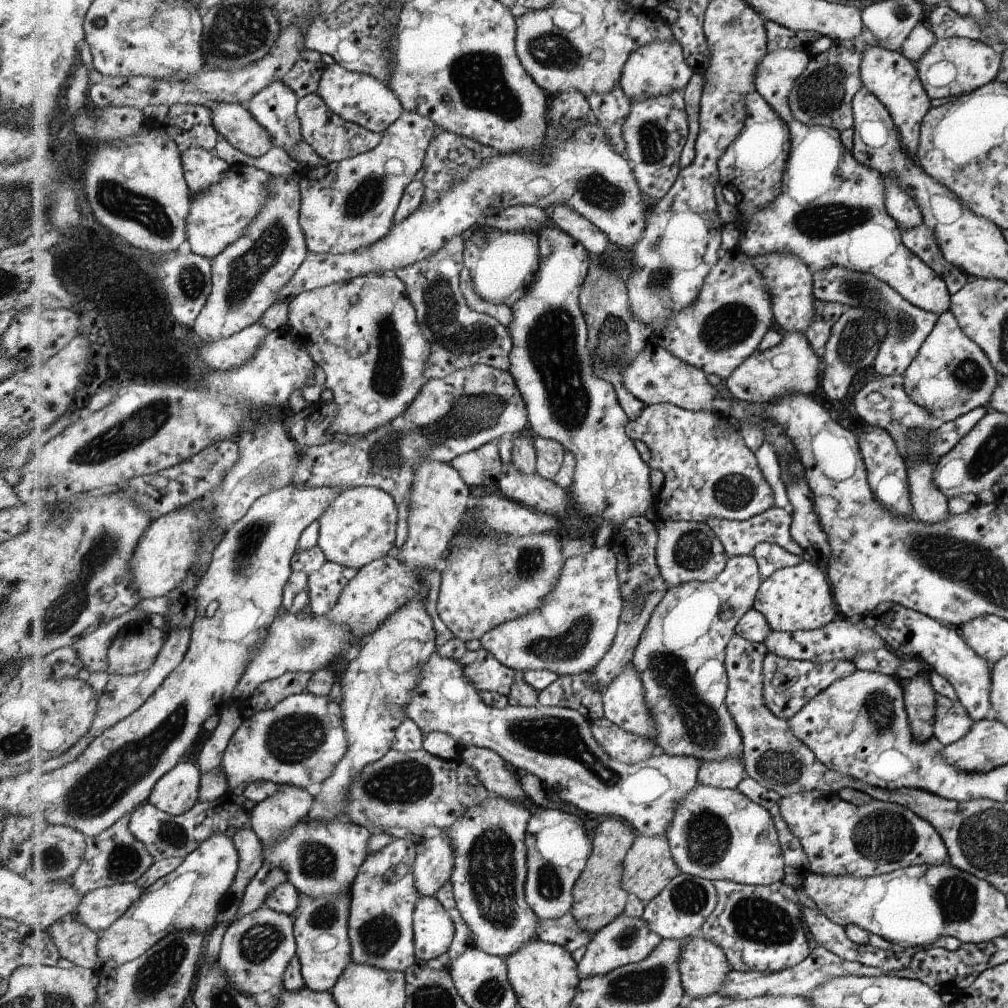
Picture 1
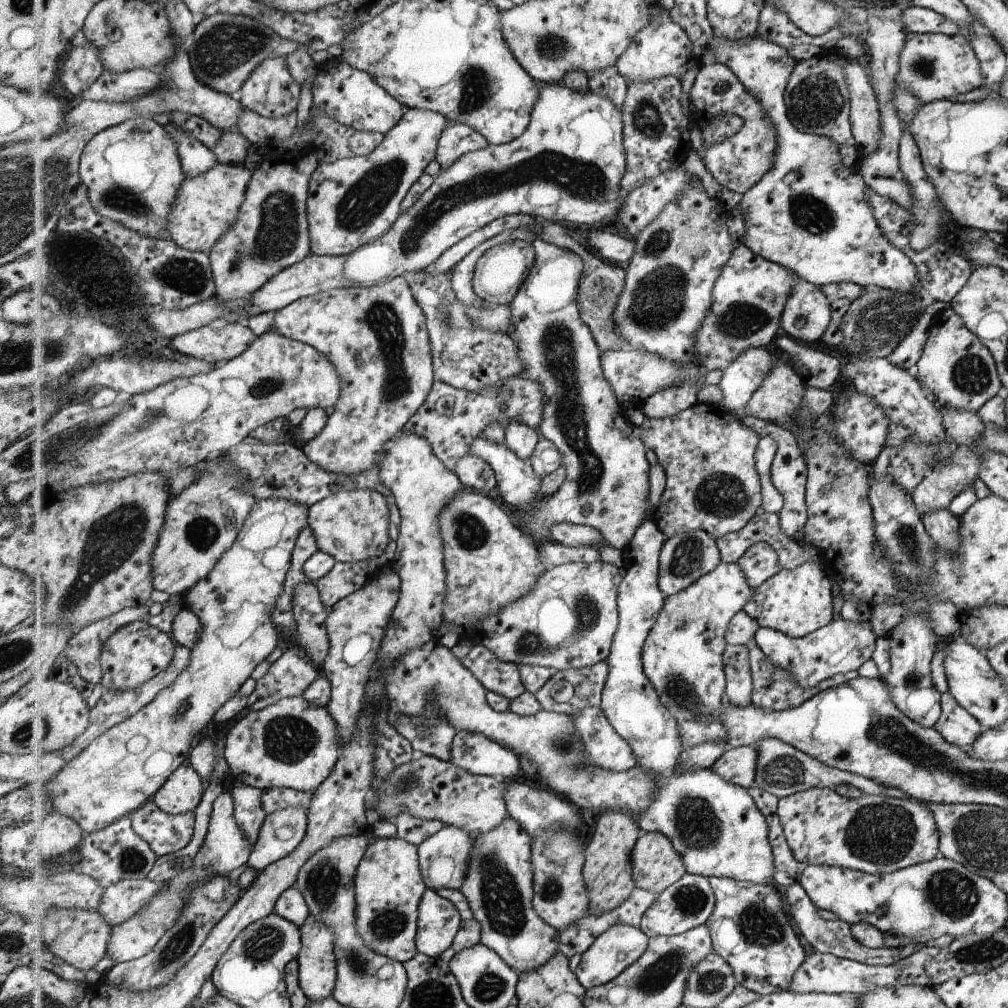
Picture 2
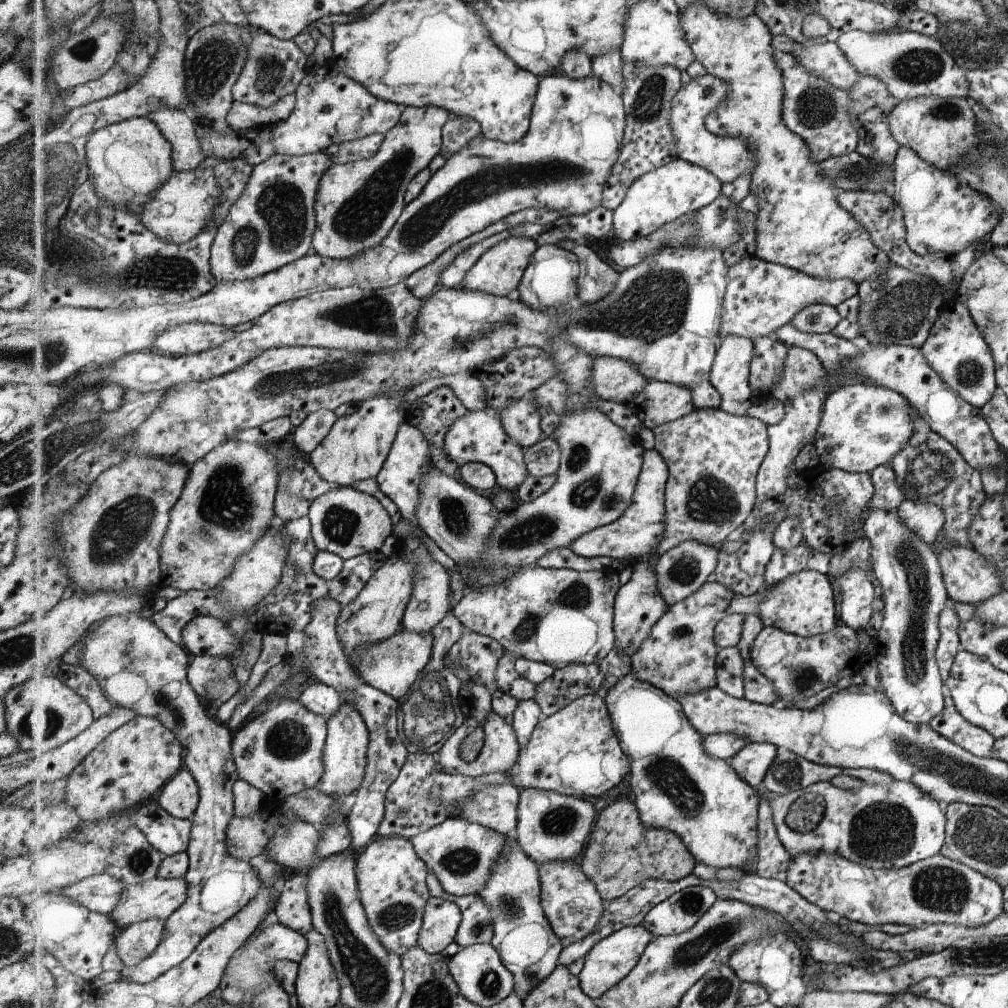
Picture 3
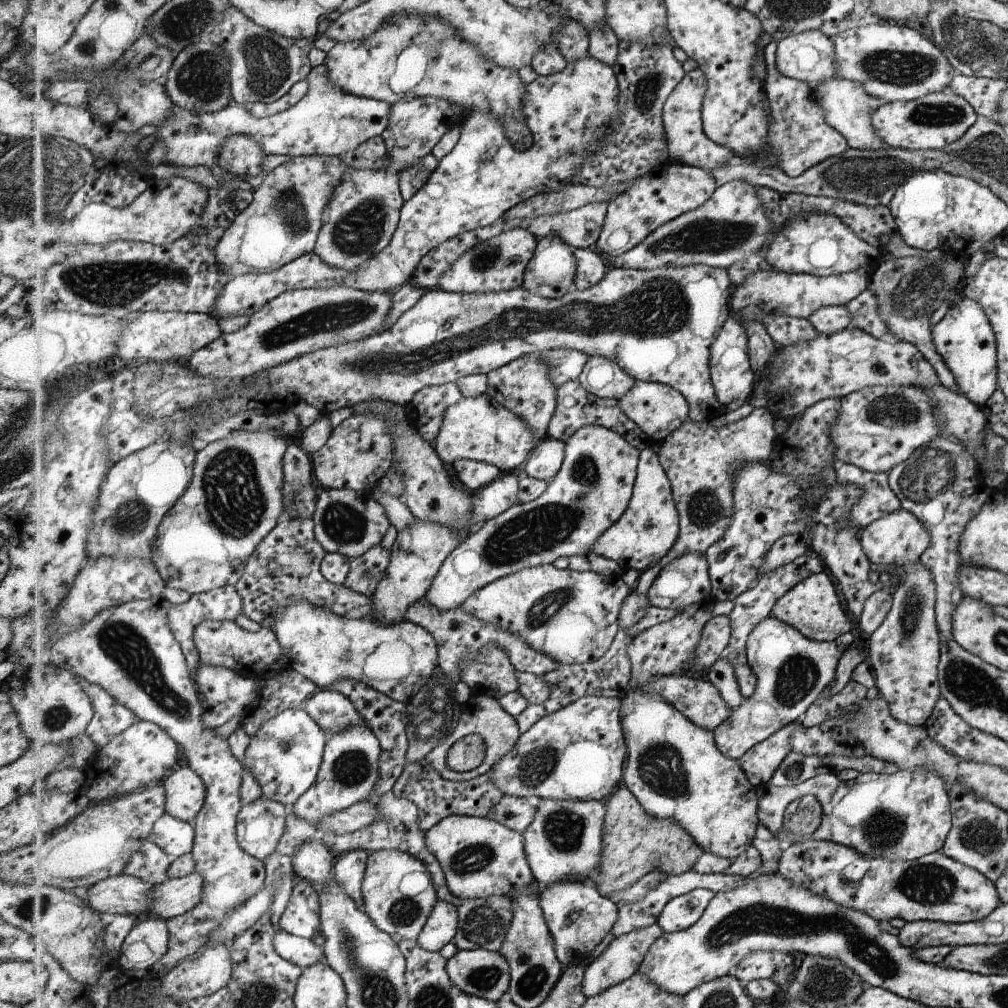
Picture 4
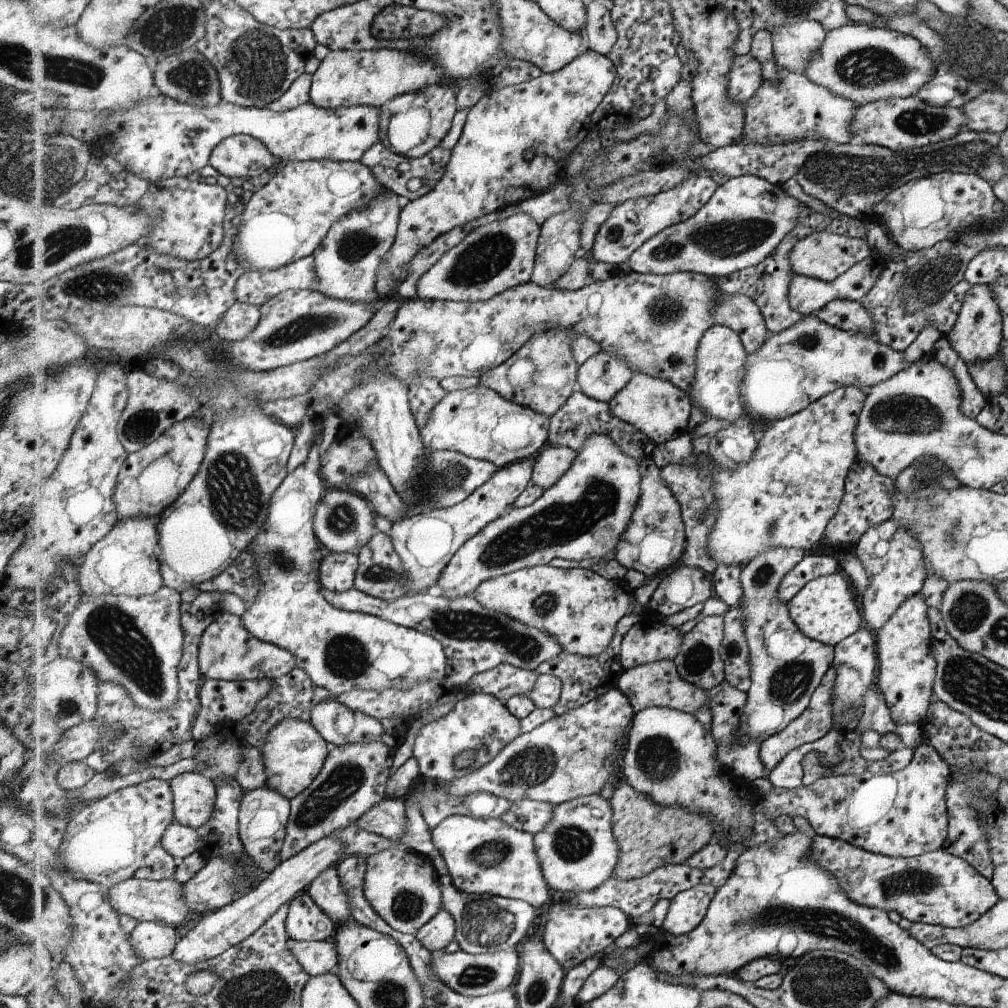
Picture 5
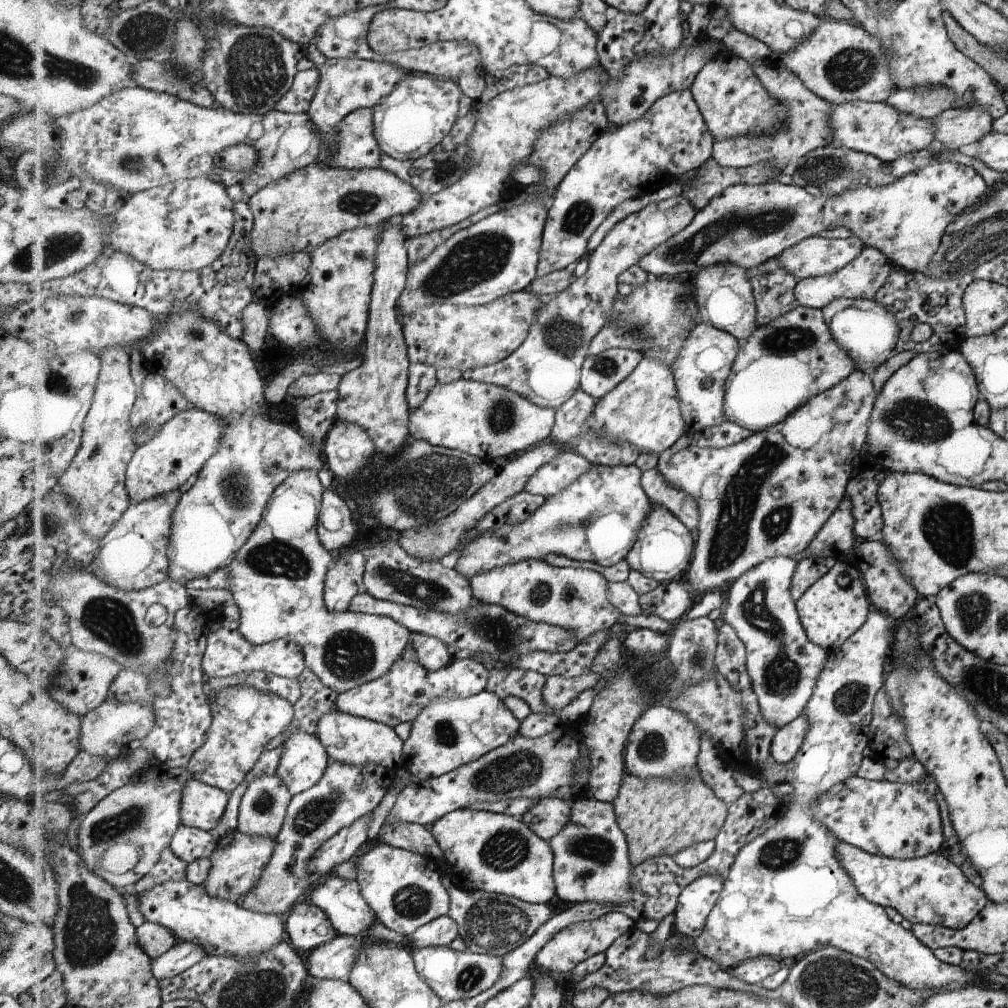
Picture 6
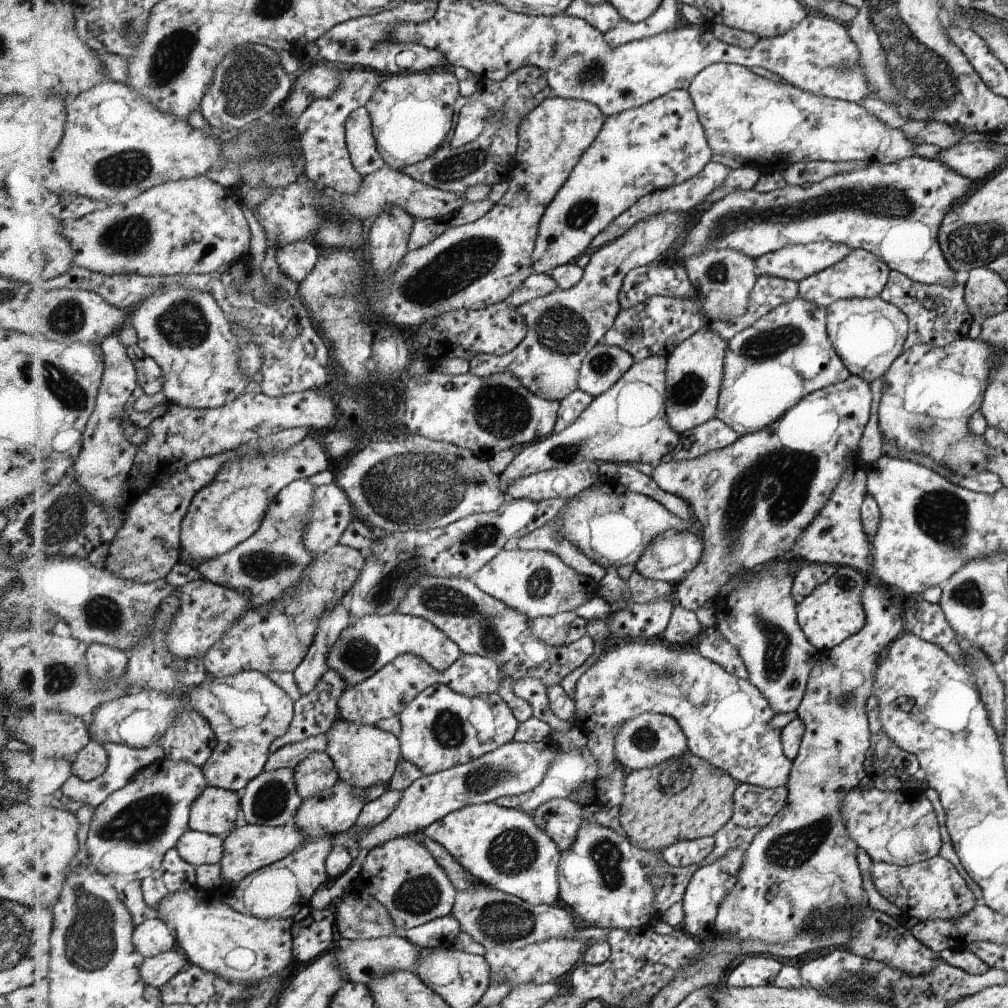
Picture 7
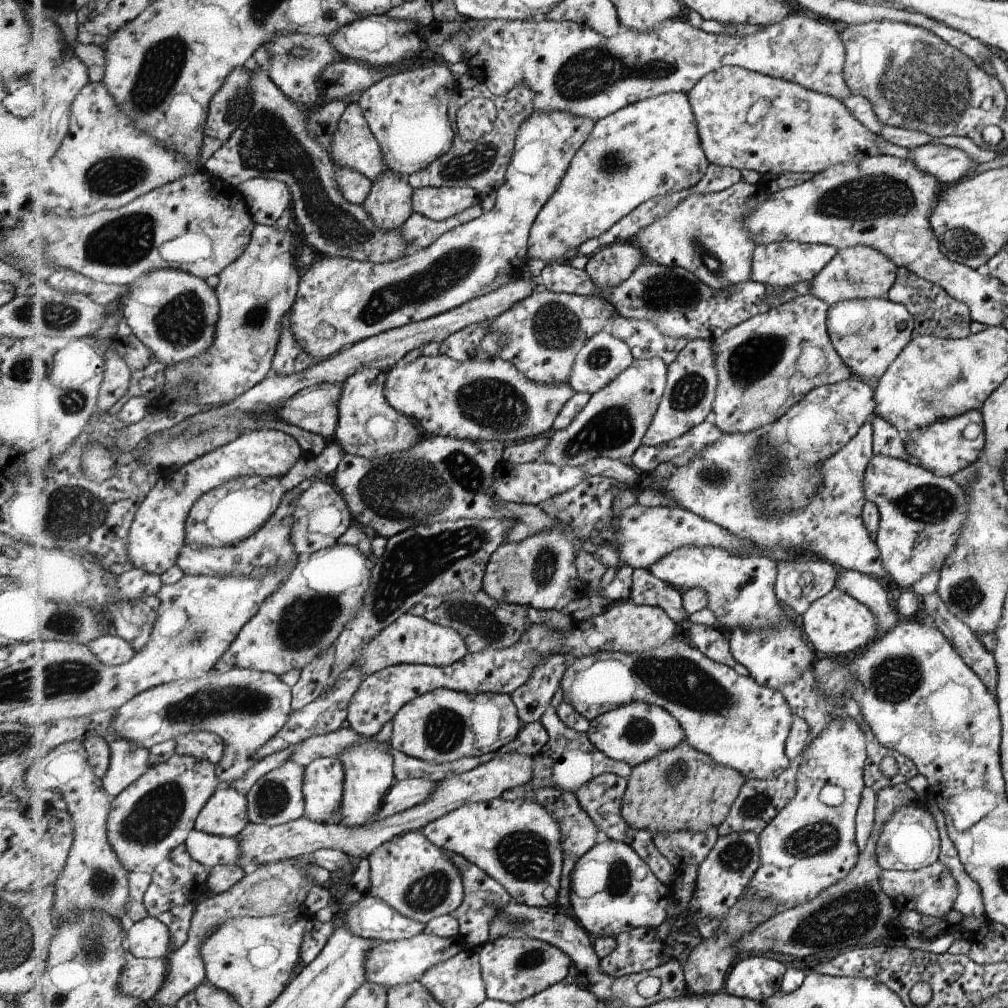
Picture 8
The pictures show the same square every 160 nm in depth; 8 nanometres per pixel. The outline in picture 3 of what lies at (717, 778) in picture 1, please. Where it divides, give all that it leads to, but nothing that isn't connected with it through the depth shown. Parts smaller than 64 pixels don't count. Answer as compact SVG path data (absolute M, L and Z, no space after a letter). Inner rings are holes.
M749 743L729 761L740 777L756 789L763 784L778 750L773 743Z

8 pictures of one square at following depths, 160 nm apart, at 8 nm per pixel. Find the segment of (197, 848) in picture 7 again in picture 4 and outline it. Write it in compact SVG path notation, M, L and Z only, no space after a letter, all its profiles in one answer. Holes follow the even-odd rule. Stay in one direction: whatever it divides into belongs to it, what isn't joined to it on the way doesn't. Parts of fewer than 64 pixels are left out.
M165 812L157 819L151 839L167 854L180 857L192 852L195 835L194 825Z

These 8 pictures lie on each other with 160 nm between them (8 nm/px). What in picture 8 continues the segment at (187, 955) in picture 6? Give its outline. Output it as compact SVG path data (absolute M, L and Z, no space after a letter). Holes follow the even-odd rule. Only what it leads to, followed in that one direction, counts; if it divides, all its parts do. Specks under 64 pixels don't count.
M130 955L126 962L126 967L120 976L121 990L129 996L141 999L143 1003L155 1000L156 994L163 988L168 977L169 960L168 958L148 959Z

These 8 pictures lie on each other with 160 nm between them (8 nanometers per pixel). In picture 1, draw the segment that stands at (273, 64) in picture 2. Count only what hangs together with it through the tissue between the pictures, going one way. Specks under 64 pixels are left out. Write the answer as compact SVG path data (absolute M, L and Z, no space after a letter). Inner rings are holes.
M284 81L270 84L265 90L257 93L250 102L251 114L270 132L274 146L284 148L286 151L295 148L304 140L302 124L299 122L299 102L297 93Z

